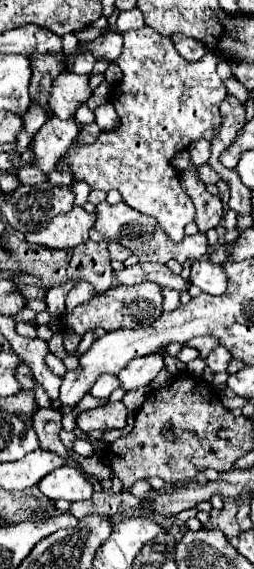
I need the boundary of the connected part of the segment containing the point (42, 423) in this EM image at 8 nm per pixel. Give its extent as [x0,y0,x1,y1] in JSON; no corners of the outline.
[33,409,81,469]

